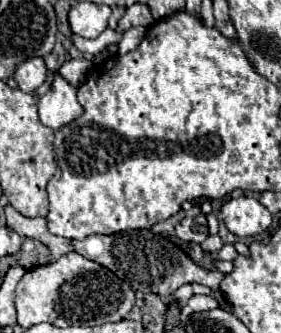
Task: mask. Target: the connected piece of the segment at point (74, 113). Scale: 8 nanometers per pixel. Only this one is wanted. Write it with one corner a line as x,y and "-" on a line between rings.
58,71
50,85
50,91
38,99
40,121
50,129
60,129
84,113
76,101
76,87
72,87

